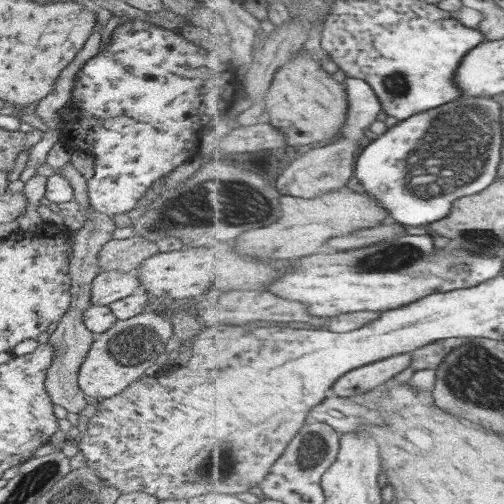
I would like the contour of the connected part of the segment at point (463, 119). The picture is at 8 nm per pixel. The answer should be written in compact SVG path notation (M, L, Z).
M463 95L453 104L444 104L399 121L377 139L366 142L356 160L354 173L366 192L370 192L388 210L391 221L402 226L436 224L449 218L457 199L483 192L497 180L501 164L499 150L503 142L501 134L501 106L491 96Z

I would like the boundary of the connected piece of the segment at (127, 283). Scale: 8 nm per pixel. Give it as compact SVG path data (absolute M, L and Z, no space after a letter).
M111 270L96 275L91 282L88 303L101 307L108 306L114 300L139 291L139 280L134 273Z

